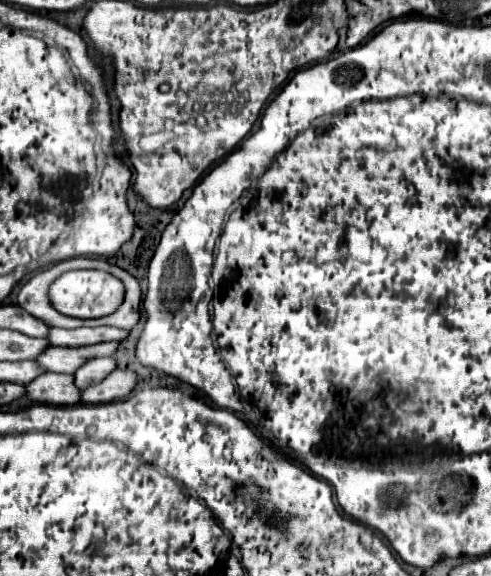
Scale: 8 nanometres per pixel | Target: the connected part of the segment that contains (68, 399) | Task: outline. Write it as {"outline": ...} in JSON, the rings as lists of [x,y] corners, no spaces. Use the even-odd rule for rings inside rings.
{"outline":[[[44,373],[32,383],[26,385],[28,397],[32,401],[40,403],[50,403],[50,405],[60,405],[60,407],[70,407],[82,403],[82,391],[74,387],[74,375],[64,375],[64,373]]]}

